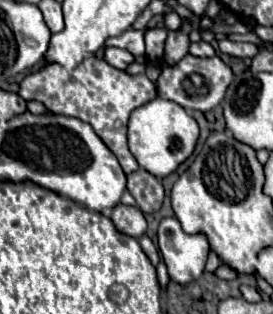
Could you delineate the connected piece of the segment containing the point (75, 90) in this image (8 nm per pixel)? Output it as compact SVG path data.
M86 56L84 62L72 72L64 72L60 66L54 64L40 68L36 74L30 74L22 80L18 94L26 102L42 102L54 114L74 116L82 122L88 122L94 132L102 138L102 142L114 152L126 174L138 170L138 162L128 150L126 124L134 108L142 106L144 102L150 102L156 96L156 86L146 78L146 74L130 76L124 70L112 68L108 62L98 60L96 56Z

